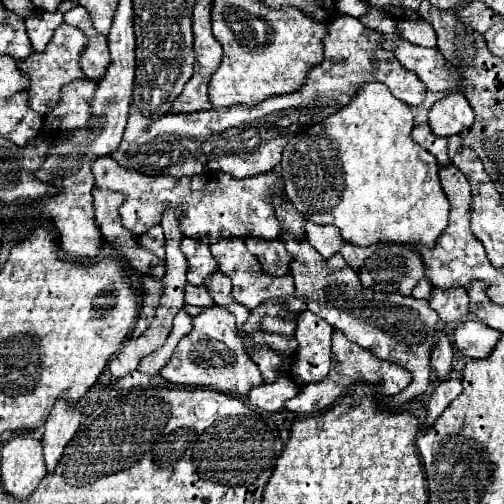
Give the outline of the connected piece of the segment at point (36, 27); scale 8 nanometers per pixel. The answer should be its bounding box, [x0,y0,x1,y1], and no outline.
[25,11,63,51]

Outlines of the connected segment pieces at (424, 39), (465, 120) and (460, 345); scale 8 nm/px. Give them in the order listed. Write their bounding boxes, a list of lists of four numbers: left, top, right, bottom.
[[395,21,437,47],[429,93,473,137],[453,321,503,359]]

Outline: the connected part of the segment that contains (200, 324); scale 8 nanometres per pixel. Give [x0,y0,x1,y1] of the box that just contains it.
[159,305,263,395]

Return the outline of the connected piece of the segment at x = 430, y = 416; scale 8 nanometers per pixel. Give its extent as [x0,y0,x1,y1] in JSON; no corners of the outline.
[427,371,461,425]

